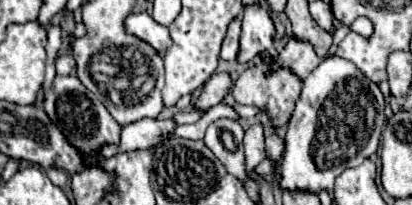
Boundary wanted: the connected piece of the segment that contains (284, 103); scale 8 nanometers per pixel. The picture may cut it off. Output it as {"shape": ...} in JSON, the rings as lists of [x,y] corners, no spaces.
{"shape":[[[262,61],[250,69],[246,69],[234,83],[234,99],[238,103],[244,103],[244,105],[252,105],[260,111],[266,111],[270,121],[272,121],[272,127],[278,129],[282,127],[284,123],[288,123],[292,111],[294,111],[294,103],[298,101],[298,95],[302,93],[302,79],[298,75],[294,75],[288,67],[280,67],[278,71],[268,71],[270,67],[270,61]]]}

